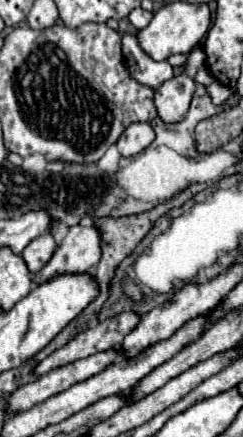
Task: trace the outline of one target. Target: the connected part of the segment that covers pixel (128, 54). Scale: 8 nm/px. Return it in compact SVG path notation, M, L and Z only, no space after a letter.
M123 35L123 57L131 77L151 89L157 89L161 83L173 77L173 67L167 61L153 61L141 51L135 35Z

